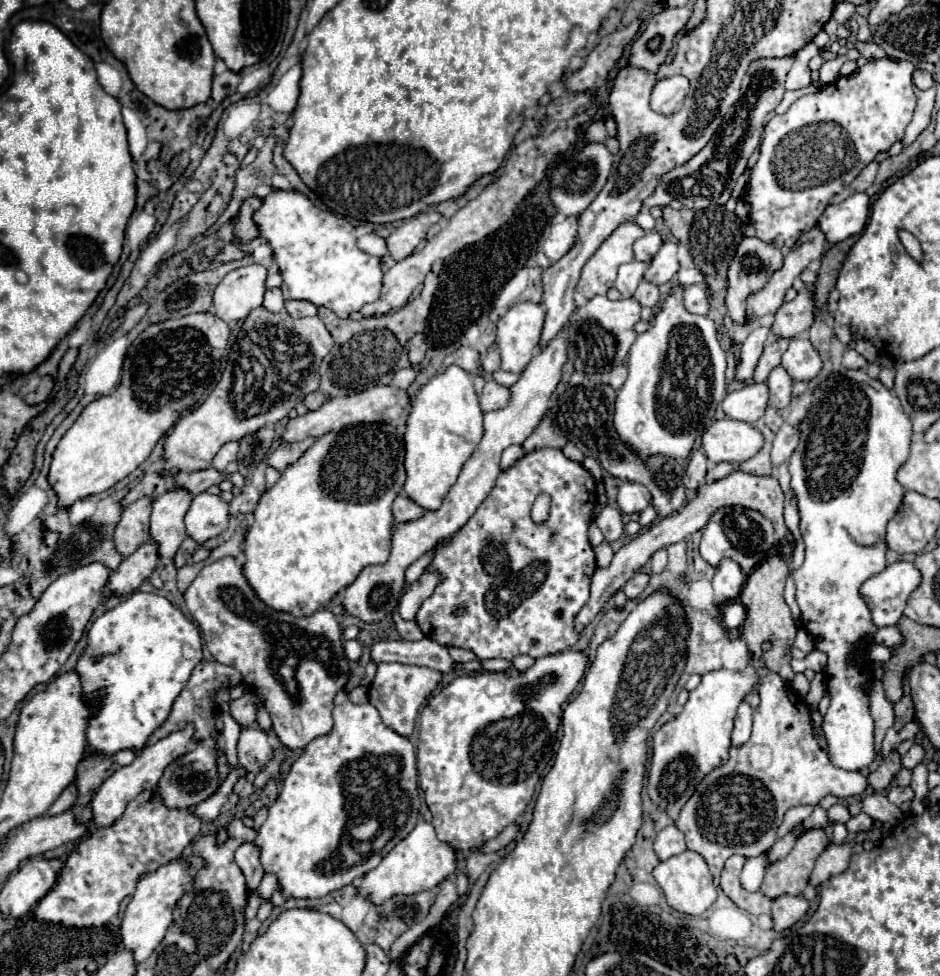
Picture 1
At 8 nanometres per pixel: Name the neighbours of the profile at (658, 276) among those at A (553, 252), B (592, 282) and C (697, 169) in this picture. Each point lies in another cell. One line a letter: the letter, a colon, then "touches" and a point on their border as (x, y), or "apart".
A: apart
B: apart
C: apart

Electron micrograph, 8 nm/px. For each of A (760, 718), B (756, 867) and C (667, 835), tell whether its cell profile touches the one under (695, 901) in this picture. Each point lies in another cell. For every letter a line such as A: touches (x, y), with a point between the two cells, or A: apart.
A: touches (703, 858)
B: apart
C: touches (674, 856)

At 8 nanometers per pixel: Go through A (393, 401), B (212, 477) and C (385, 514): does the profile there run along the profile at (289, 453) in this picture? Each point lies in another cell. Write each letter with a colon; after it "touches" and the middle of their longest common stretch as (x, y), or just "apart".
A: touches (297, 440)
B: apart
C: touches (299, 457)

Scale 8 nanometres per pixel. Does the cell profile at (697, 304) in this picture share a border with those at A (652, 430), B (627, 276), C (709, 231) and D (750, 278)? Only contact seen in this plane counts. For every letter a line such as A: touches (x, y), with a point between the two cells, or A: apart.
A: touches (685, 307)
B: apart
C: touches (708, 297)
D: apart

